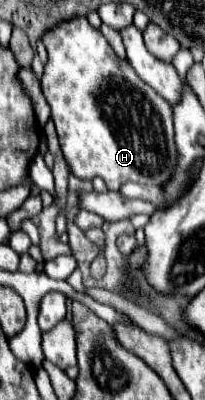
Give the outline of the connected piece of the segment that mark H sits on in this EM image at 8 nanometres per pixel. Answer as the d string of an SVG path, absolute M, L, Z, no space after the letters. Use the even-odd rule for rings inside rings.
M76 16L64 20L52 26L42 40L48 50L48 62L40 82L52 108L52 120L56 124L60 148L68 162L70 174L82 180L100 176L108 184L108 190L120 190L120 186L126 182L138 182L144 186L164 184L172 176L176 164L172 106L164 102L164 98L160 98L160 94L156 94L148 84L144 84L126 60L120 60L114 54L102 32L92 28L86 18ZM118 98L124 98L122 102L126 102L126 106L116 106Z

